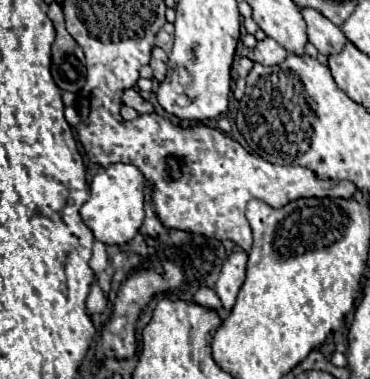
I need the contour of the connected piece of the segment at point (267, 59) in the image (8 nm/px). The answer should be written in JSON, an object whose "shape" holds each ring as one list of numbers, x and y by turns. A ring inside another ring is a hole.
{"shape":[[265,38,261,42,257,42,257,46,253,48,253,60,263,64,263,66,275,66,281,64,287,56,287,50,283,46,279,46,273,38]]}

